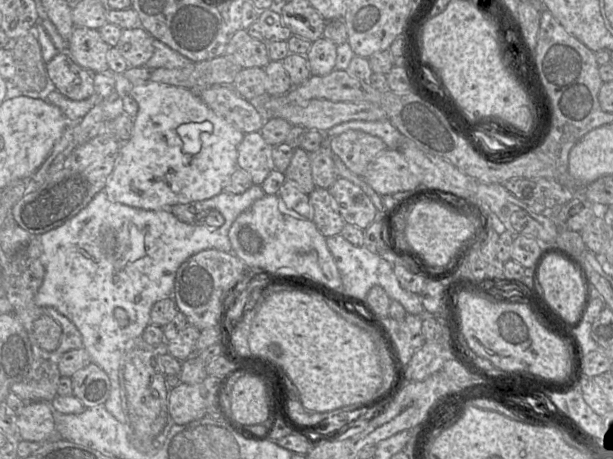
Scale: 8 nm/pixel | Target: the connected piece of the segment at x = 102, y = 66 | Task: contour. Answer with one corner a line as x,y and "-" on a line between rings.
75,26
68,41
68,53
82,68
91,73
103,73
108,70
107,52
110,46
102,39
99,30

